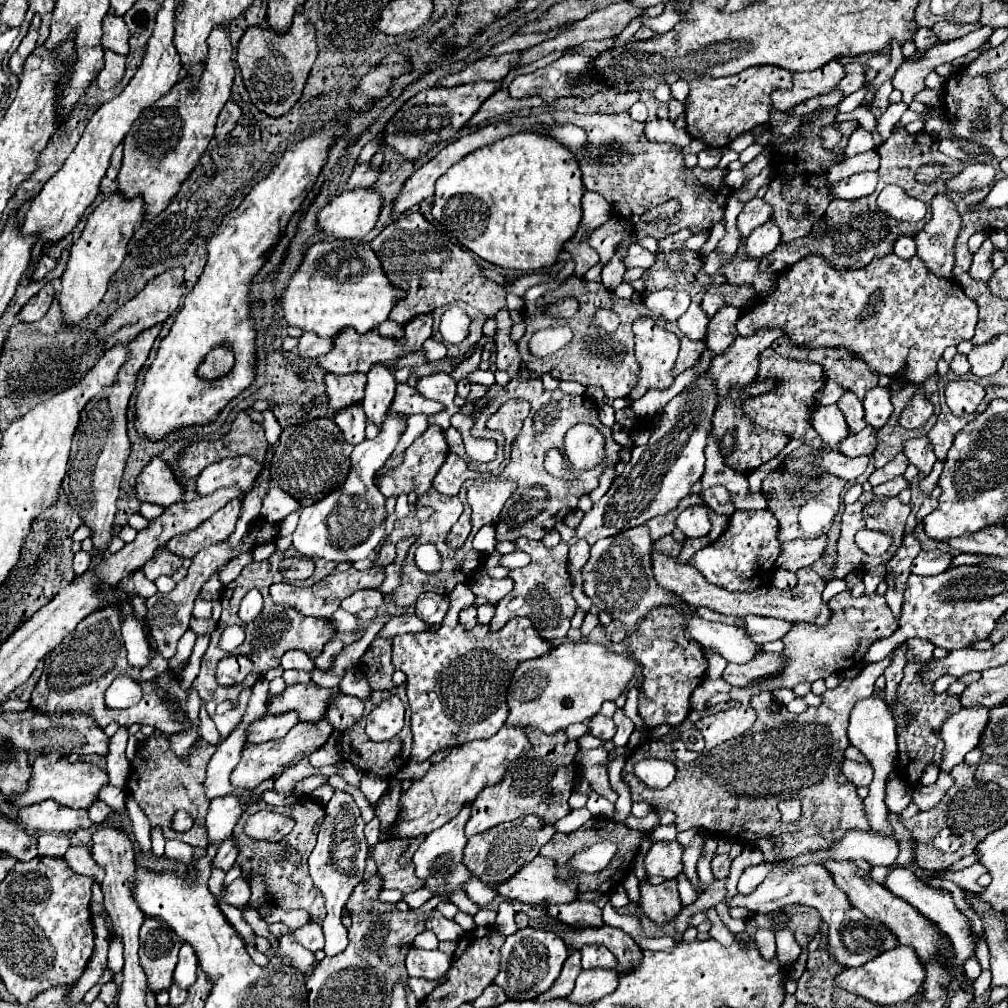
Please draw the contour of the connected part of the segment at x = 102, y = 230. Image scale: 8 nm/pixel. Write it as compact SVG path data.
M120 191L106 195L106 199L88 215L86 227L80 239L72 245L68 267L64 275L60 277L62 291L58 293L58 301L62 305L66 323L74 325L82 321L102 301L108 281L122 265L122 259L126 255L126 245L130 237L134 235L134 229L142 223L142 217L144 217L142 197L126 199Z

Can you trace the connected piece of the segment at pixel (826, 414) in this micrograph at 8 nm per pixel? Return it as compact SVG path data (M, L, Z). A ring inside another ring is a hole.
M836 405L818 407L812 415L812 427L828 447L836 447L846 435L850 435L846 419Z

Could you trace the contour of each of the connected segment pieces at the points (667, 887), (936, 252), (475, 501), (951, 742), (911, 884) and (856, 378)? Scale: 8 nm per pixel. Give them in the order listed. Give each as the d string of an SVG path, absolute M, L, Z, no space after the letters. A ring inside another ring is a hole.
M648 879L638 883L640 887L640 909L658 925L674 919L680 911L680 899L676 889L676 879L664 881L662 885L652 885Z
M946 194L931 201L931 227L922 229L916 239L918 257L938 277L952 277L954 239L958 235L958 212Z
M488 481L468 489L468 505L472 507L472 533L482 525L496 523L502 505L514 493L516 485L512 481Z
M976 705L968 709L960 709L956 715L944 721L942 725L942 763L940 771L950 773L954 765L962 763L964 755L974 749L980 741L980 733L988 723L988 709Z
M896 865L888 867L888 875L886 875L886 879L884 879L884 887L886 887L888 891L892 891L894 895L902 897L904 901L908 901L912 907L916 907L926 919L934 921L934 923L942 929L942 933L946 933L946 935L950 937L950 941L952 941L952 945L954 945L954 949L956 949L956 953L958 953L958 965L962 965L962 963L966 961L966 957L974 955L974 941L972 941L972 937L970 937L970 931L972 931L972 929L970 929L970 923L968 923L968 919L956 909L956 905L954 905L950 893L934 891L934 889L926 887L910 869L902 869L902 867L896 867Z
M780 337L778 341L774 341L772 349L790 359L820 363L828 379L836 381L844 389L854 391L858 399L864 399L864 395L878 385L878 373L872 373L864 361L858 361L858 357L846 349L820 347L814 351L806 351L802 347L792 347L788 337Z

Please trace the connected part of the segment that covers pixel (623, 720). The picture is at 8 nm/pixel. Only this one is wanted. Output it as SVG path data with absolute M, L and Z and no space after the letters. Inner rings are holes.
M616 709L616 713L614 713L614 723L616 723L616 735L612 737L614 745L616 745L616 747L626 745L626 743L628 743L628 737L630 737L632 731L634 731L632 719L624 713L624 709Z

